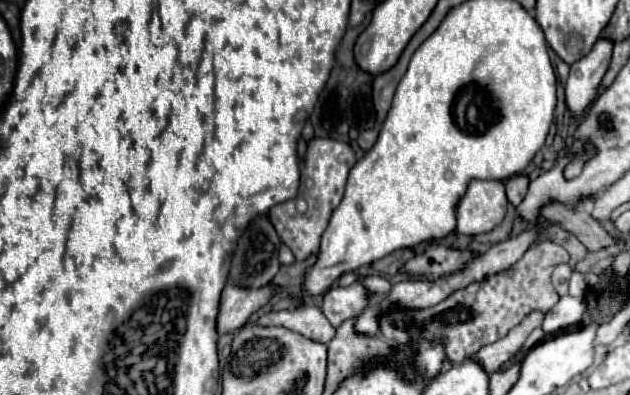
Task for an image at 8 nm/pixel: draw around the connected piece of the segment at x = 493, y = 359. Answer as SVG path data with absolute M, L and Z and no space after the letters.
M531 312L521 324L517 324L505 338L489 344L489 346L483 346L481 350L477 350L477 354L469 356L469 360L475 360L481 364L481 368L485 372L497 372L501 370L503 364L507 364L517 352L519 348L523 346L523 342L527 340L527 336L539 328L543 322L543 314L541 312Z

